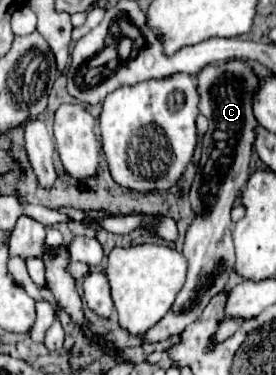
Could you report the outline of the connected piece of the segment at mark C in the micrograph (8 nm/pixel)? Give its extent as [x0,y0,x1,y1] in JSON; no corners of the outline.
[142,59,260,343]

